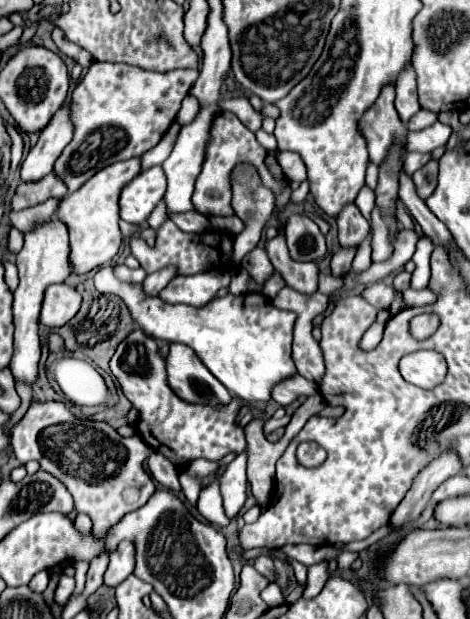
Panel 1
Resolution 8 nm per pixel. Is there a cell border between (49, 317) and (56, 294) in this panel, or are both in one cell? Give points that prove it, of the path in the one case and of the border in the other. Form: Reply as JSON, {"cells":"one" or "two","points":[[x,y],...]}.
{"cells":"one","points":[[49,305]]}

